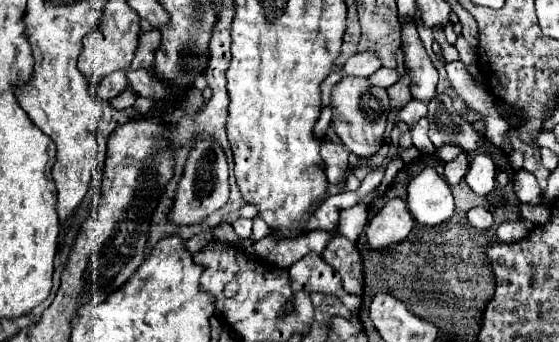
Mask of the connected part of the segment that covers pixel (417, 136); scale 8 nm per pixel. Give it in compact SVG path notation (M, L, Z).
M421 118L417 124L411 126L411 140L413 140L413 146L423 152L423 154L433 154L435 152L435 146L431 146L431 140L427 136L427 128L429 128L429 122L427 118Z

